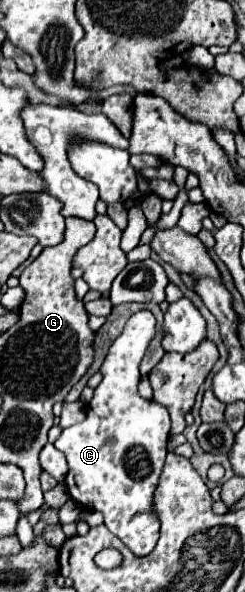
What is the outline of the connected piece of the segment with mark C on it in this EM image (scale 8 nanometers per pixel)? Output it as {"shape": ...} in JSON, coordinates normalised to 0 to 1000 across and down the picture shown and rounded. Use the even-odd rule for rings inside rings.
{"shape":[[[571,524],[514,544],[498,564],[449,584],[416,611],[416,645],[359,682],[351,709],[261,723],[220,747],[269,767],[286,838],[359,861],[424,868],[433,892],[473,902],[555,939],[596,939],[645,916],[645,868],[629,865],[629,831],[678,774],[694,736],[694,699],[661,682],[588,676],[563,666],[571,611],[637,564],[637,537],[612,524]]]}

